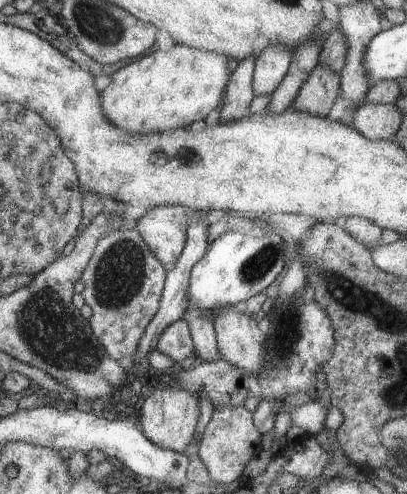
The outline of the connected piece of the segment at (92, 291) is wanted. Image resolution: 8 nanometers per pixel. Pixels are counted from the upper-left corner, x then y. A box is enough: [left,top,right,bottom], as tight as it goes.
[79,228,166,362]

